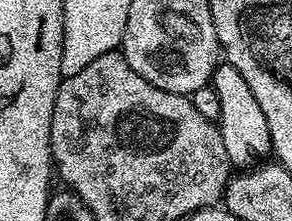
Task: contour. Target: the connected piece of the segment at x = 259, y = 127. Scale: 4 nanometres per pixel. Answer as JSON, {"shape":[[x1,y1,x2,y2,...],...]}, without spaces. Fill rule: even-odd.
{"shape":[[220,63,211,76,211,84,215,88,217,99,221,102,221,115,218,119,221,139,225,139,225,155,236,170,243,171,256,163,272,156,271,136,269,135,269,123,265,123,265,115,249,91,249,83,241,79,241,71,237,67]]}

